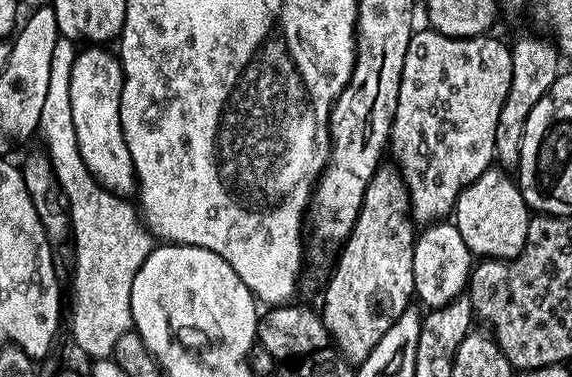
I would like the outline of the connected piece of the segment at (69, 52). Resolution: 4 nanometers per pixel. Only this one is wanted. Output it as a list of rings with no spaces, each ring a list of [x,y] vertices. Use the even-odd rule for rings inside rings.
[[[60,38],[55,45],[55,54],[51,56],[51,77],[47,84],[47,98],[43,100],[43,117],[41,118],[41,126],[39,128],[39,139],[42,139],[43,150],[48,155],[53,172],[57,178],[57,184],[61,186],[61,193],[65,200],[65,205],[69,213],[69,229],[71,232],[71,244],[73,243],[73,308],[68,308],[67,311],[67,327],[69,323],[69,331],[73,334],[73,343],[85,355],[90,355],[90,360],[108,359],[113,354],[115,344],[119,342],[119,337],[123,337],[123,333],[127,333],[133,326],[133,318],[131,317],[131,284],[135,282],[135,273],[139,273],[139,265],[143,265],[143,261],[147,261],[147,257],[153,252],[155,240],[149,234],[144,222],[139,216],[139,211],[136,206],[129,204],[128,198],[116,195],[113,191],[108,191],[102,183],[97,179],[96,175],[89,172],[89,169],[83,157],[79,153],[79,141],[75,137],[75,120],[71,117],[71,67],[75,65],[75,57],[77,56],[78,48],[72,39]]]

